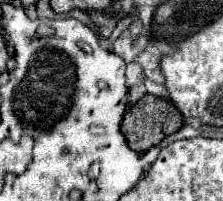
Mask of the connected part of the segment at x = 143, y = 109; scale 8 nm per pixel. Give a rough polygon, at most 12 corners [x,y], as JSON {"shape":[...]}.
{"shape":[[146,94],[126,110],[122,132],[146,152],[178,132],[184,116]]}

